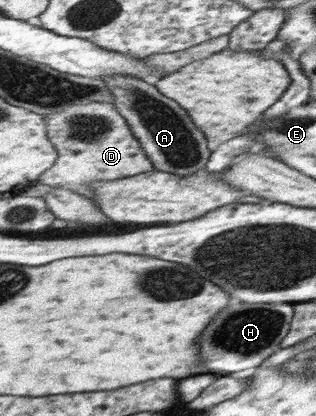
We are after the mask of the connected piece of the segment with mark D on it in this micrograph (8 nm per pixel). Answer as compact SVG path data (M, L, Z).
M110 102L84 105L60 105L56 113L45 115L49 137L59 151L56 164L40 177L39 183L74 191L96 201L90 184L100 181L124 180L154 170L142 142L135 136L127 118Z

